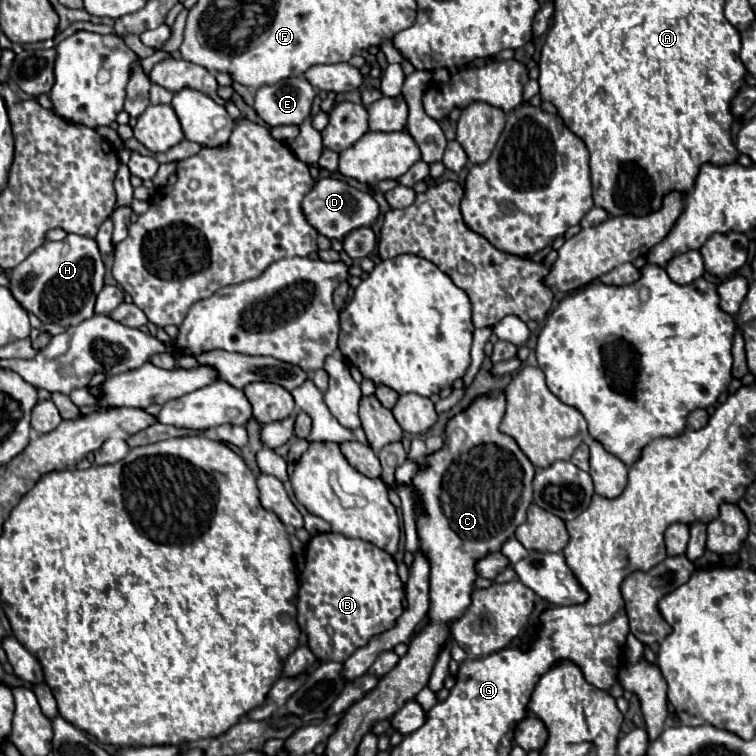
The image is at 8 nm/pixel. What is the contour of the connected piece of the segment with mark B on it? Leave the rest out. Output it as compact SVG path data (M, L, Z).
M339 533L313 535L307 543L307 561L299 589L297 601L297 623L307 633L309 647L319 661L339 661L345 663L359 647L367 645L371 637L391 629L397 617L403 613L405 589L397 575L397 563L383 549L361 541L349 539Z

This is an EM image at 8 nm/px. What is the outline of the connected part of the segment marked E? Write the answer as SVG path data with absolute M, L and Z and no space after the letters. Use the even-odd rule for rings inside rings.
M287 77L275 85L261 87L255 95L253 109L269 125L301 125L315 99L315 89L305 77Z

